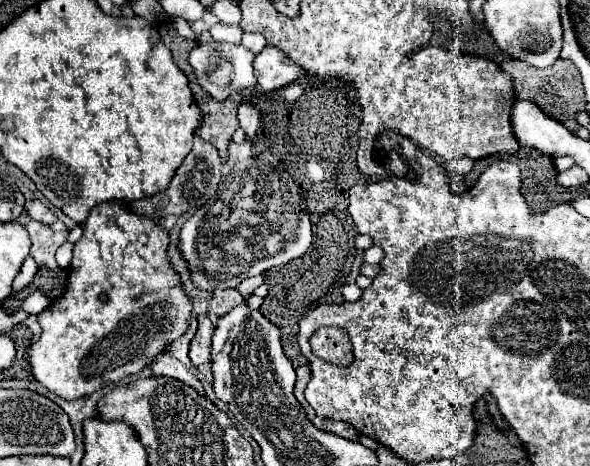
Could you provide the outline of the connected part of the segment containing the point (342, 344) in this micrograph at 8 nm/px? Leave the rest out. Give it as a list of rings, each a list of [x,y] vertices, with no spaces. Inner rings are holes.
[[[321,328],[311,336],[311,346],[313,352],[339,366],[347,366],[353,360],[351,354],[351,342],[341,328]]]

